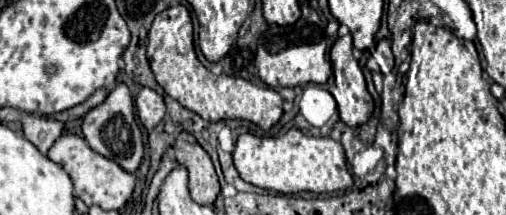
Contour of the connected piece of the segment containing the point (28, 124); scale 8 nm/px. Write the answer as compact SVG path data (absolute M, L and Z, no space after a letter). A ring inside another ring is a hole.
M18 112L16 116L18 122L22 122L24 136L42 152L46 154L50 146L64 134L64 122L42 118L38 114L28 114L28 112Z

